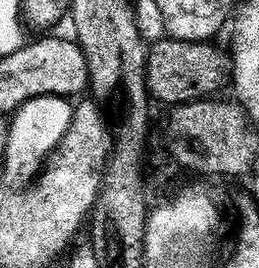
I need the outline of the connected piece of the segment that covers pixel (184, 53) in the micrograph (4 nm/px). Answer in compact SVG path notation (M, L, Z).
M162 37L147 48L145 81L149 96L157 103L168 105L194 103L215 96L215 91L229 78L226 55L211 42L192 42Z

